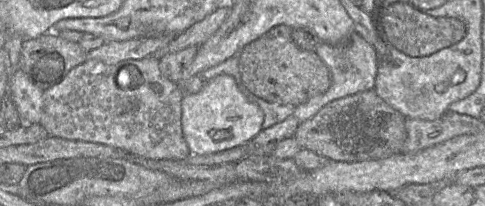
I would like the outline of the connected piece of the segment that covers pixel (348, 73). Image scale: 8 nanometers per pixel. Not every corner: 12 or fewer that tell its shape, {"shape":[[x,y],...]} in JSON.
{"shape":[[358,33],[315,53],[329,89],[295,107],[302,123],[328,103],[373,90],[374,48]]}

